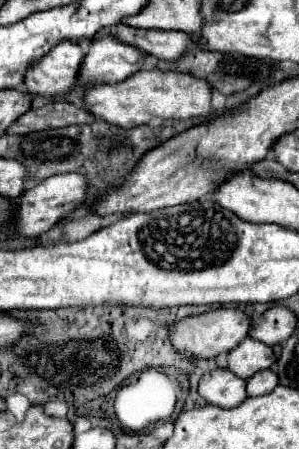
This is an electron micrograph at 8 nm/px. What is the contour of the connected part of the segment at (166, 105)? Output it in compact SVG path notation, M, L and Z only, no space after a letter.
M137 71L129 79L117 85L93 85L83 97L85 109L109 125L131 129L145 125L151 119L193 119L207 117L211 113L211 85L203 79L195 79L189 73L175 71Z

